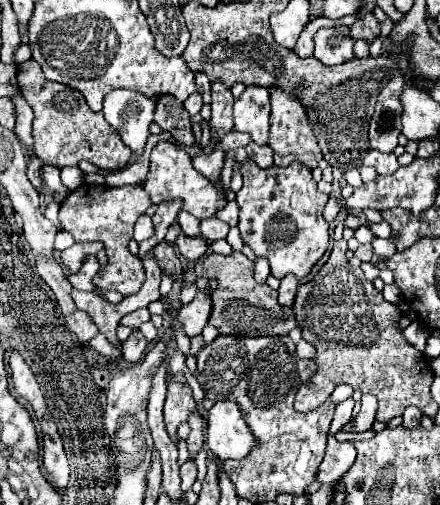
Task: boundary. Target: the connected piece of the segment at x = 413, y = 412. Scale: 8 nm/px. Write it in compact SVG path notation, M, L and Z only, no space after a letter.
M408 407L402 415L402 419L404 419L402 425L408 429L416 429L416 427L420 427L420 417L422 417L422 411L418 407Z

